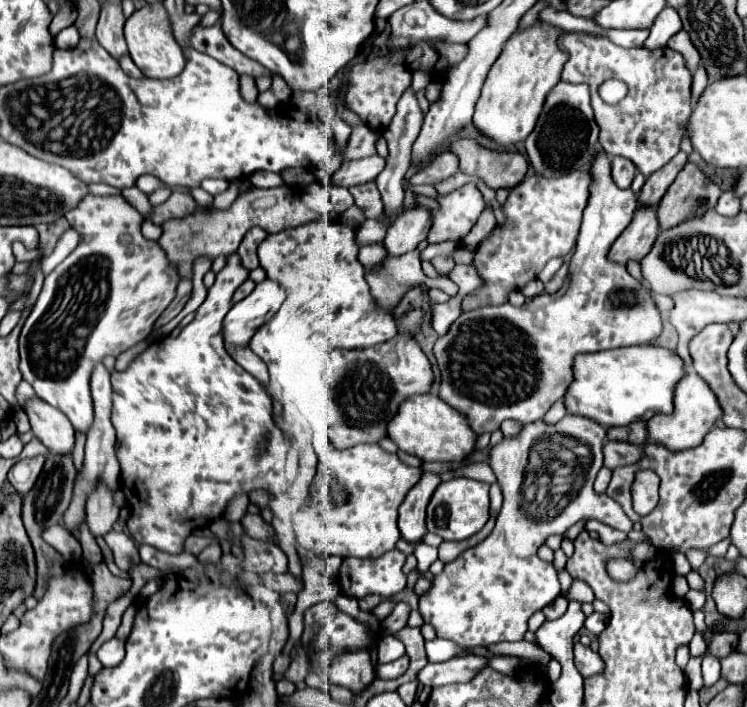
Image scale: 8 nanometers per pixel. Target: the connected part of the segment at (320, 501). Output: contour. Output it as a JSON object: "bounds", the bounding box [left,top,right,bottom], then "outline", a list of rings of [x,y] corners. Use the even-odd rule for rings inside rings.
{"bounds":[293,445,421,557],"outline":[[[355,445],[351,449],[329,449],[319,453],[319,473],[311,485],[309,499],[293,515],[297,543],[317,555],[379,557],[399,539],[397,509],[407,491],[419,481],[421,469],[401,463],[397,453],[387,453],[379,445]],[[327,479],[337,479],[347,489],[347,505],[337,507],[329,495]]]}

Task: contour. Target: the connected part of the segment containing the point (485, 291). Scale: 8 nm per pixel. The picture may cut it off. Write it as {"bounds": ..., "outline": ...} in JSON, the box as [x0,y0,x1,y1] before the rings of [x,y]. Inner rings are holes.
{"bounds":[461,171,593,311],"outline":[[[575,171],[575,175],[563,175],[563,179],[531,175],[513,187],[503,205],[505,223],[497,225],[473,253],[473,267],[483,279],[483,285],[463,297],[461,311],[507,303],[509,293],[537,279],[549,259],[567,255],[579,235],[591,183],[593,177],[589,171]]]}

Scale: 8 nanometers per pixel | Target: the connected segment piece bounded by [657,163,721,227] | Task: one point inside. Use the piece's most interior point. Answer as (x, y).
(692, 192)

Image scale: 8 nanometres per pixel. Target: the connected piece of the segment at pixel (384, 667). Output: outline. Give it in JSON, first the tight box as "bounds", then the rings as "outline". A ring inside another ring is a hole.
{"bounds":[375,657,409,679],"outline":[[[401,657],[401,659],[391,661],[391,663],[377,663],[375,675],[377,675],[377,679],[397,679],[407,671],[407,667],[409,667],[407,657]]]}

